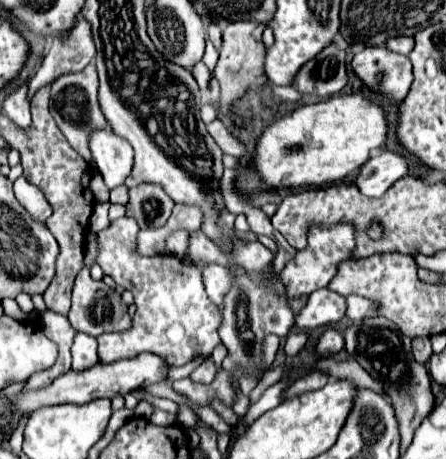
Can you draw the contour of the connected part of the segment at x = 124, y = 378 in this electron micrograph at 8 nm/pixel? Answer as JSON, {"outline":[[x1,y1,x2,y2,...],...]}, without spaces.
{"outline":[[139,353,133,359,123,359,123,361,115,361,115,363,97,363,95,367,75,373,69,371,67,375,61,375,59,379,55,379,55,383,51,383,51,387,43,387,43,391,31,391,31,395,23,395,23,399,19,399,19,413,25,411,35,411,39,407,45,405,61,405,61,403,89,403,91,399,99,399,99,397,107,397,113,399,115,395,127,395,133,393,141,387,149,387,153,383,163,383,167,381,167,365,165,361,155,355,155,353]]}

